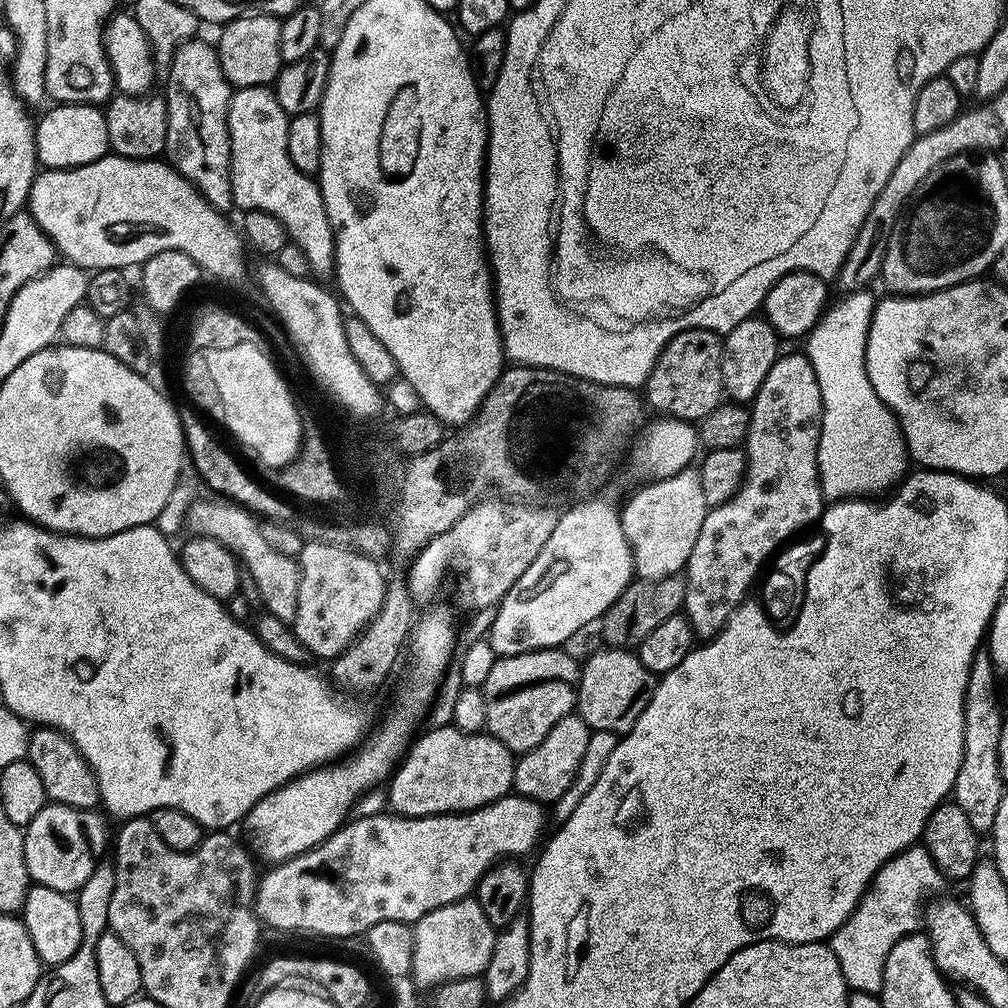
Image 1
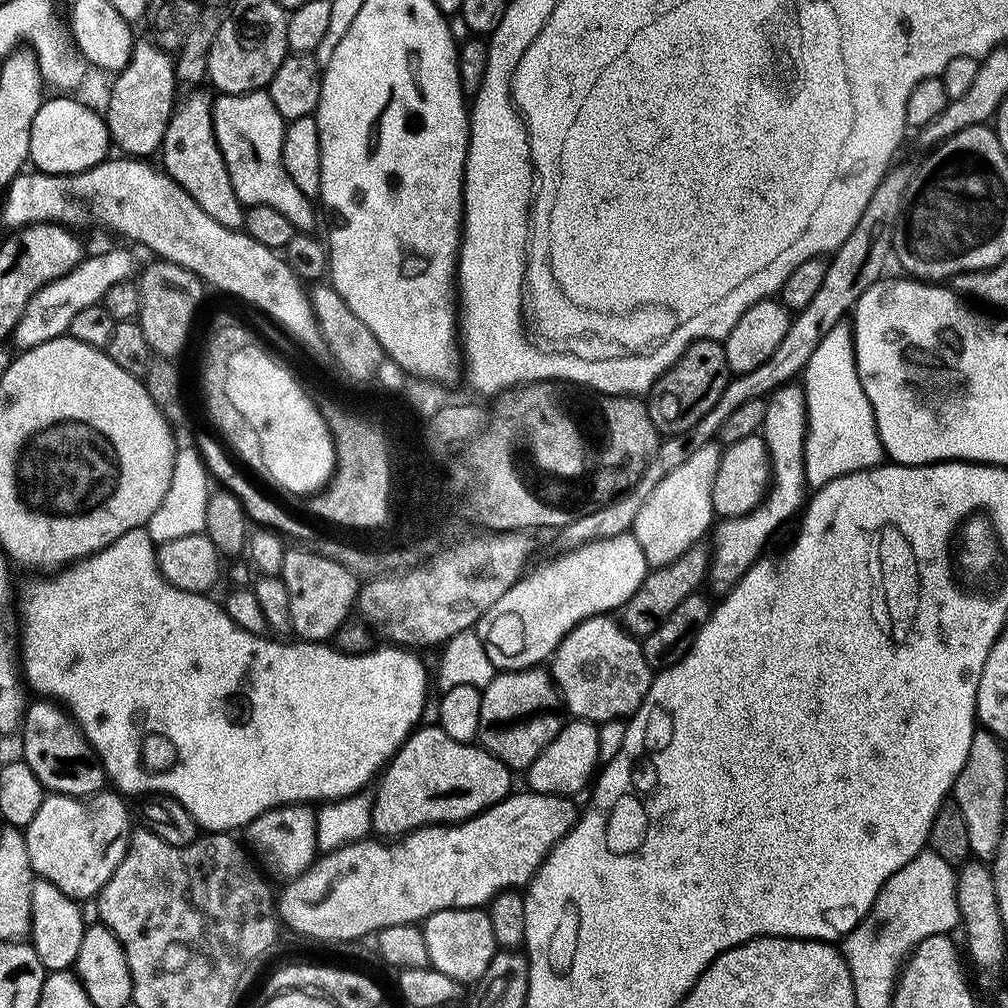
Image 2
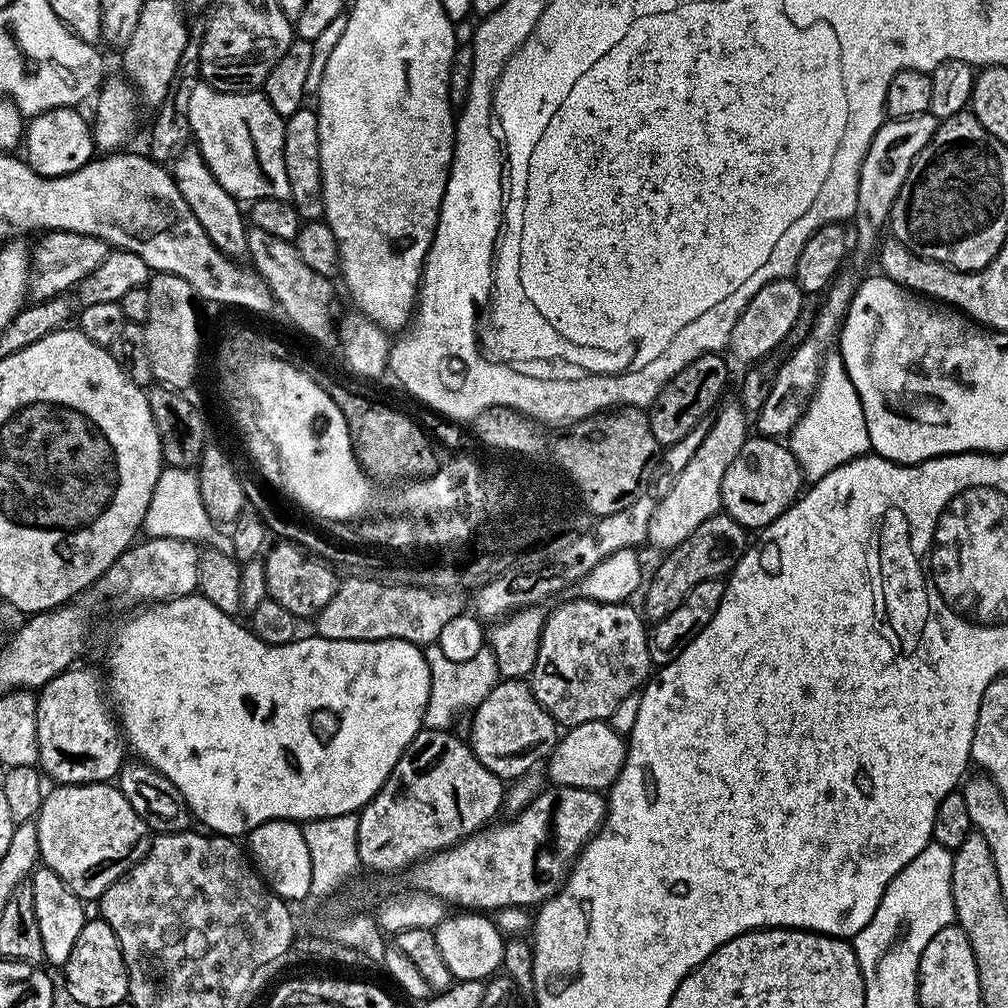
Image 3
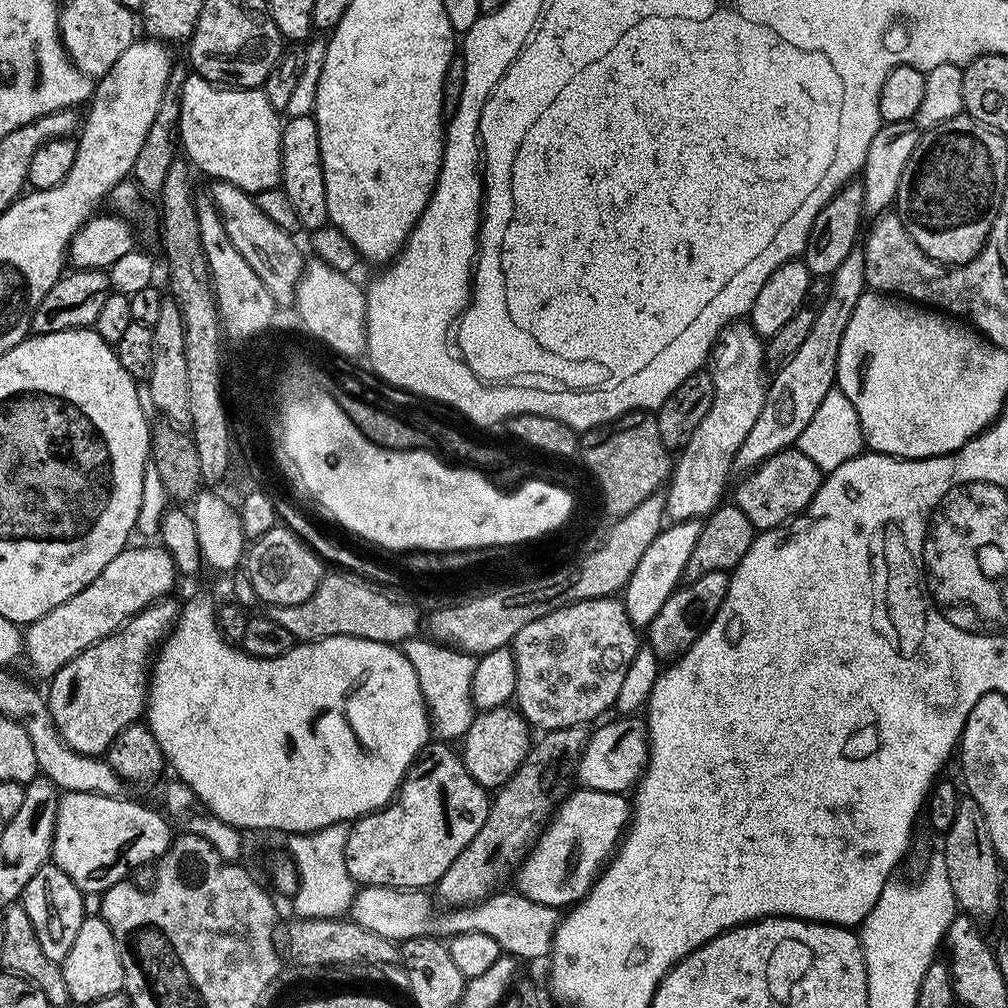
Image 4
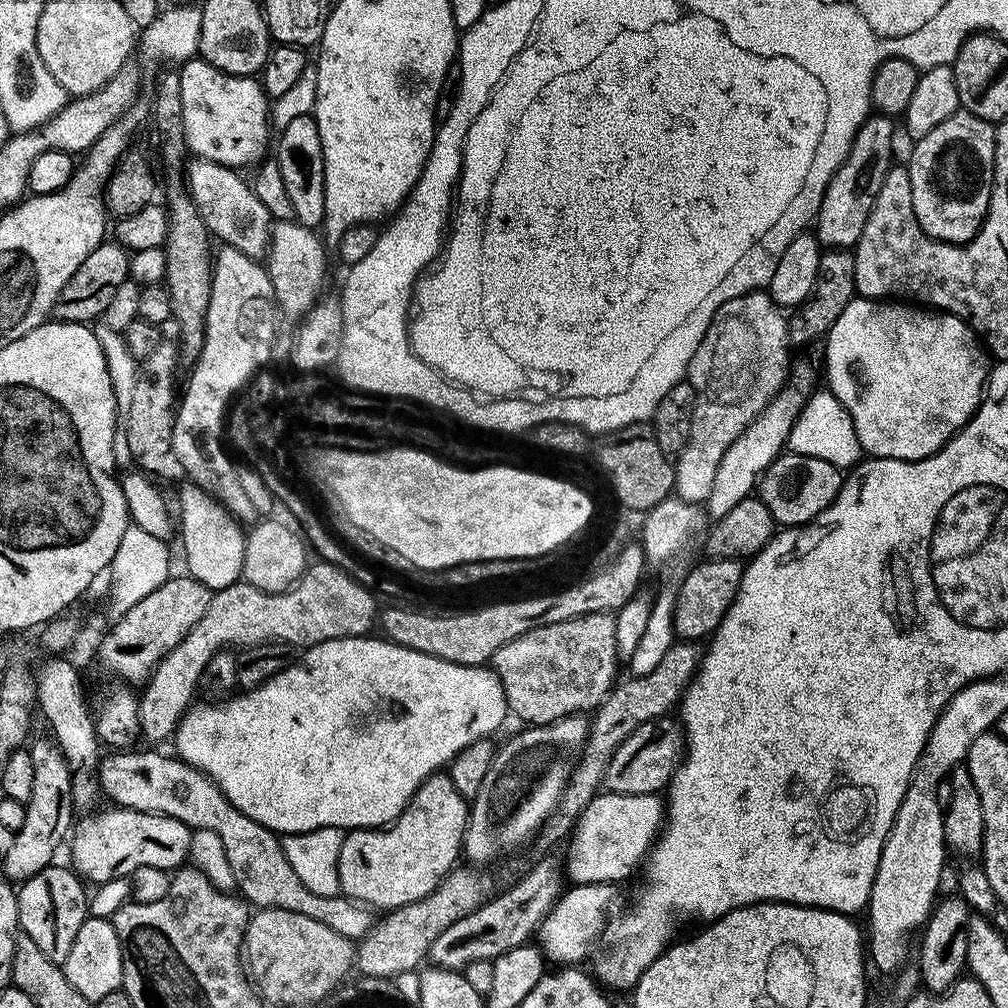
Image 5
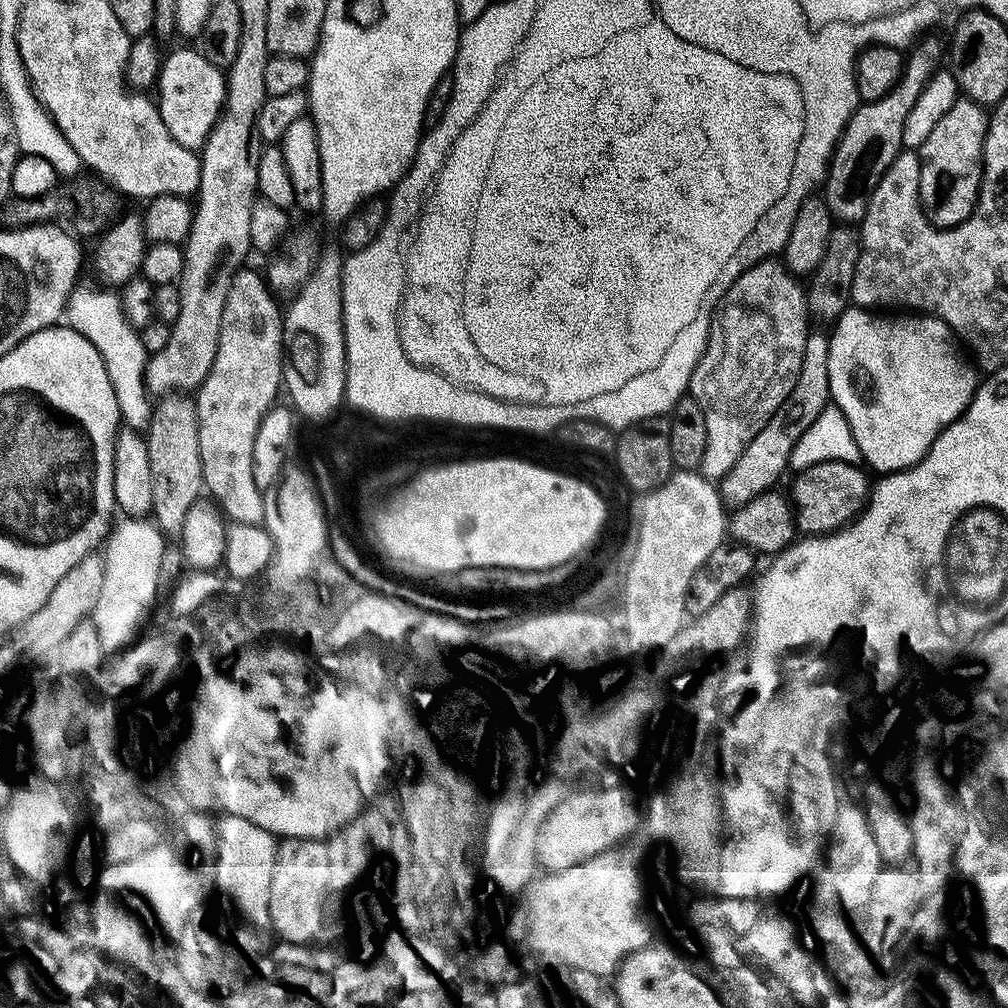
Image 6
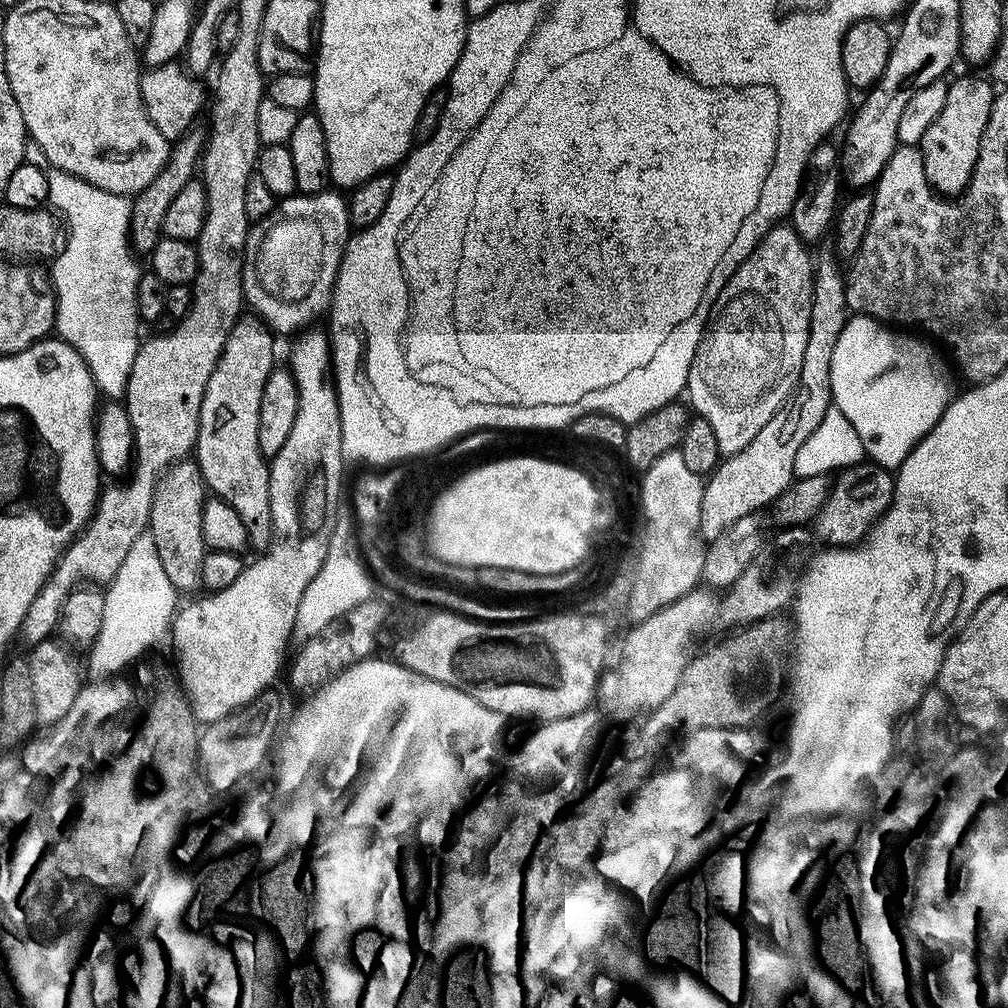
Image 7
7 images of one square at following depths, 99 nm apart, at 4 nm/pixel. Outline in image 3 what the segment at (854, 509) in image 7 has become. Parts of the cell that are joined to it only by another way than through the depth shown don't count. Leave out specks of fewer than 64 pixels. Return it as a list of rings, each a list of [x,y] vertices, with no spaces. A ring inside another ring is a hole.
[[[752,434],[744,441],[742,450],[738,450],[734,462],[730,462],[726,474],[722,474],[720,506],[723,515],[734,518],[734,522],[744,529],[759,530],[796,503],[805,484],[804,471],[787,443],[770,436]]]

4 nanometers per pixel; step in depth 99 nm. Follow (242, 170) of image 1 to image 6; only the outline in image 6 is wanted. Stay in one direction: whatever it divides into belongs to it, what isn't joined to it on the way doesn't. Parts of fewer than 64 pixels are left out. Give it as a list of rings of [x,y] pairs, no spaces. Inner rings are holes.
[[[176,48],[165,55],[158,81],[158,107],[162,122],[166,122],[166,130],[170,130],[174,142],[182,142],[182,146],[200,150],[224,108],[227,86],[222,69],[211,64],[203,52],[192,48]]]

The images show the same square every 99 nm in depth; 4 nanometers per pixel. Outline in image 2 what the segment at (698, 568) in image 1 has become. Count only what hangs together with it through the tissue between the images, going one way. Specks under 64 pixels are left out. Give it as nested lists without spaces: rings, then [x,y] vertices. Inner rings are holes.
[[[799,383],[783,384],[767,397],[766,418],[760,432],[768,456],[772,460],[772,479],[764,501],[750,514],[729,516],[721,519],[710,532],[710,559],[708,562],[707,587],[712,587],[717,594],[729,592],[733,586],[754,566],[756,560],[765,555],[764,547],[768,539],[791,518],[803,509],[810,496],[806,466],[804,465],[804,447],[808,433],[808,407],[804,389]]]

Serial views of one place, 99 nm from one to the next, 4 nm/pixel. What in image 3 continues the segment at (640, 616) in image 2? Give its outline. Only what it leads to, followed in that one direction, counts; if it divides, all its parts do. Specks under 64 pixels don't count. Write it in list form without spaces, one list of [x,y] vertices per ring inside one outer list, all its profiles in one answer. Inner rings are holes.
[[[717,514],[706,518],[690,538],[686,538],[677,548],[671,549],[668,556],[656,568],[656,577],[643,589],[644,608],[642,615],[645,621],[655,622],[666,618],[666,614],[677,608],[682,598],[690,594],[690,590],[698,582],[707,580],[718,580],[727,577],[731,573],[733,566],[739,562],[744,553],[744,549],[749,547],[749,533],[734,518],[723,514]]]

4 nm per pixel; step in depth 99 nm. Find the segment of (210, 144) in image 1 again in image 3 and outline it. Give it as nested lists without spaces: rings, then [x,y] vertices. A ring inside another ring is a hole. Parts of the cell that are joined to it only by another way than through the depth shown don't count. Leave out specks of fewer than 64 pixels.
[[[189,146],[182,150],[180,156],[170,164],[170,171],[176,179],[178,190],[182,190],[182,198],[186,198],[190,210],[194,210],[194,216],[198,222],[202,222],[202,228],[209,238],[229,254],[247,253],[249,225],[245,213],[236,197],[226,191],[222,182],[218,182],[199,147]]]

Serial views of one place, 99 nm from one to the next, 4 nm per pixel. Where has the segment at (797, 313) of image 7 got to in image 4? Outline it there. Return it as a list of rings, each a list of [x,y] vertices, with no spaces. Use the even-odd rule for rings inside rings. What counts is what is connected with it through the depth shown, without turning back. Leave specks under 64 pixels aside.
[[[733,322],[721,330],[710,357],[710,375],[714,382],[714,402],[710,406],[706,418],[702,418],[702,422],[698,422],[698,430],[694,430],[690,442],[679,453],[680,460],[678,456],[675,461],[674,471],[666,488],[668,493],[666,516],[669,521],[700,520],[715,512],[721,503],[722,497],[720,495],[723,494],[724,487],[728,484],[728,475],[734,472],[738,446],[742,446],[742,442],[746,442],[746,434],[750,434],[754,422],[758,422],[758,414],[762,414],[766,391],[764,345],[765,341],[752,328],[751,323]]]

